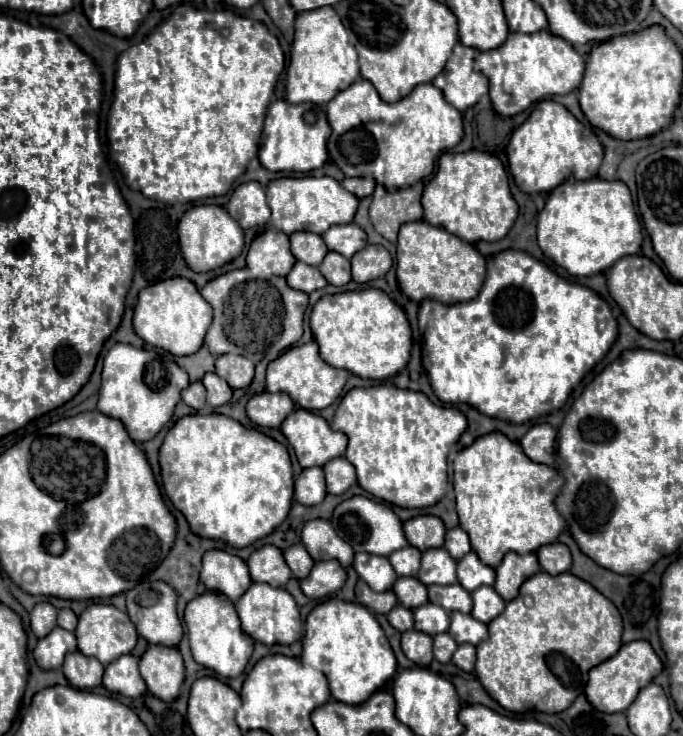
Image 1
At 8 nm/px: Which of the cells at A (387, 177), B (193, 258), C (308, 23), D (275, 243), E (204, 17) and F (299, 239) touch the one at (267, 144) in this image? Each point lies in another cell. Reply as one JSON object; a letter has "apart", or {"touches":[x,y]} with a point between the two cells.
{"A":{"touches":[330,132]},"B":"apart","C":{"touches":[304,102]},"D":"apart","E":{"touches":[262,127]},"F":"apart"}

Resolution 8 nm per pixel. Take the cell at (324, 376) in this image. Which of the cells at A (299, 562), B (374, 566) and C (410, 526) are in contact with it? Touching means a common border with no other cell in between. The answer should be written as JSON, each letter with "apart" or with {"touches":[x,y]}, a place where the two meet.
{"A":"apart","B":"apart","C":"apart"}

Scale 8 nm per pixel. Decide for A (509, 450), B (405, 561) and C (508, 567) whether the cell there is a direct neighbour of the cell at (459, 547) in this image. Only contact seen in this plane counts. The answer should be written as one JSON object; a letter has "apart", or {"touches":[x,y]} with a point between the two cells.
{"A":{"touches":[467,534]},"B":"apart","C":"apart"}

